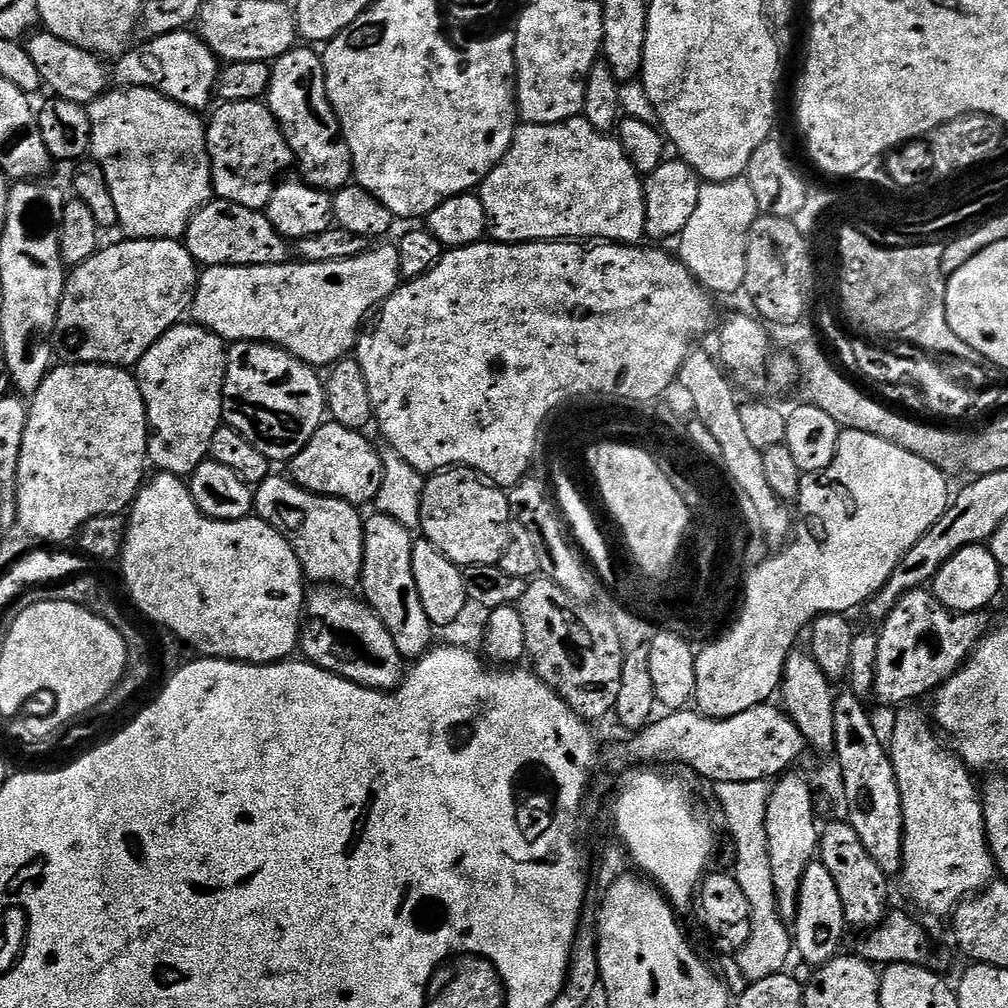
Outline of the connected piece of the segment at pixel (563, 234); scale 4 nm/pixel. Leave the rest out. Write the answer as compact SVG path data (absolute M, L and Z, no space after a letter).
M583 118L565 124L521 123L507 154L484 179L478 195L486 210L487 235L498 244L611 242L636 246L646 236L646 198L640 173L615 135L594 130Z

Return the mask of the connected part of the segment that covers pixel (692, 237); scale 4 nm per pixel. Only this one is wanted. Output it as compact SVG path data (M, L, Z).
M745 177L701 185L697 209L679 237L678 254L697 283L709 293L734 294L743 289L748 234L759 215L757 195Z

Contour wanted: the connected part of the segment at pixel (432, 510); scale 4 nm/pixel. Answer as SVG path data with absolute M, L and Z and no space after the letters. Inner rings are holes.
M457 466L429 475L425 479L419 531L423 539L429 540L447 560L460 565L461 569L467 570L474 566L486 566L487 564L499 565L508 545L508 534L513 520L505 489L493 486L483 479L479 472Z

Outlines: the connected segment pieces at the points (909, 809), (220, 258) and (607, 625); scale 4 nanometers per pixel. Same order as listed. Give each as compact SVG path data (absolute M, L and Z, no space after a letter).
M916 712L902 713L896 720L896 733L892 736L892 744L890 742L890 755L901 790L904 811L902 872L908 879L913 902L932 916L944 916L947 912L949 915L965 898L979 893L993 883L998 869L992 858L992 849L988 847L981 789L976 789L976 784L972 781L973 773L968 765L955 752L945 745L944 749L936 741L937 733L929 721L928 724Z
M213 198L199 208L188 229L184 231L182 243L194 257L197 265L204 268L214 266L266 266L287 264L290 260L290 244L274 230L267 215L259 208L238 206L229 200Z
M547 578L533 579L518 607L522 614L522 626L526 626L526 656L529 661L532 659L531 671L542 682L546 682L546 686L553 688L585 721L593 722L592 720L600 720L608 715L611 717L622 687L624 652L609 613L602 610L593 614L591 636L587 626L580 621L579 614L575 612L575 608L578 608L577 600Z

